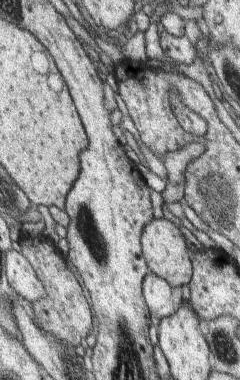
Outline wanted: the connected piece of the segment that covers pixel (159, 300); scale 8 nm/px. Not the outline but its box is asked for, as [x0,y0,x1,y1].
[143,272,176,320]

